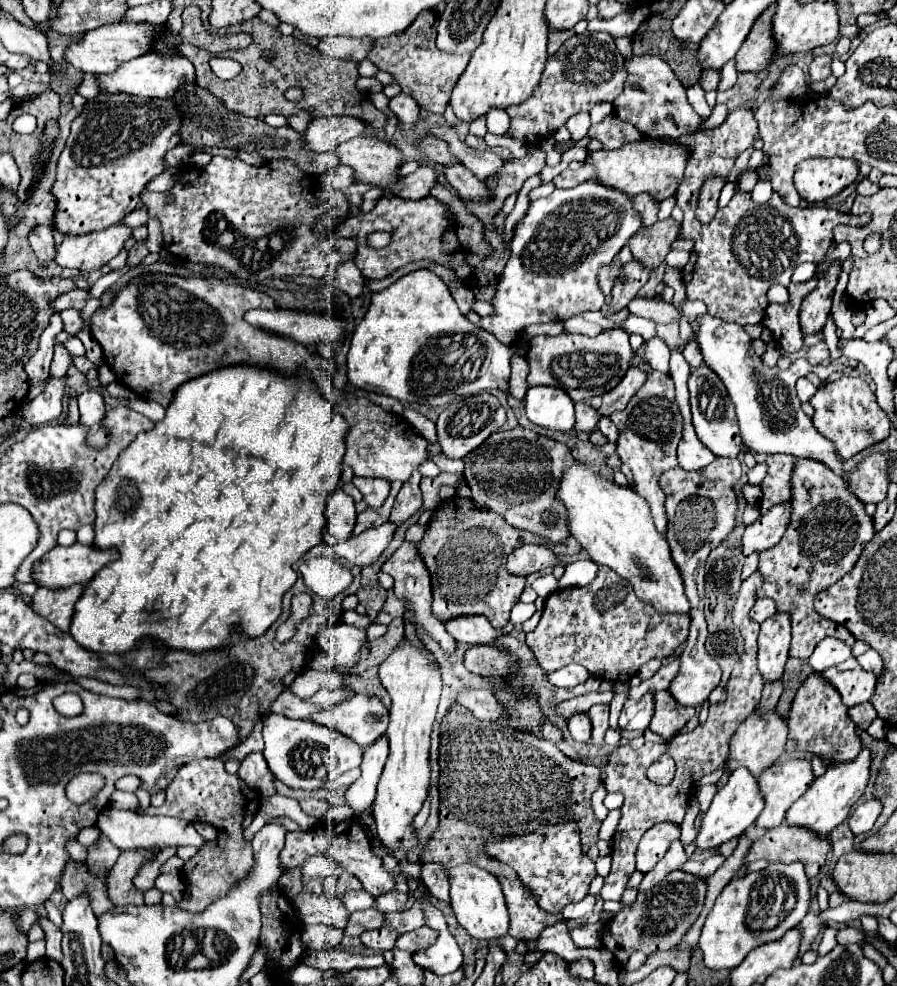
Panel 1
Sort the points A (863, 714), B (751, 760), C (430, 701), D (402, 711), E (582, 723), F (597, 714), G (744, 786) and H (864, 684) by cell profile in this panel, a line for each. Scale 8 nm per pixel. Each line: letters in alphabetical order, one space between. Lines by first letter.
A
B
C D
E
F
G
H

